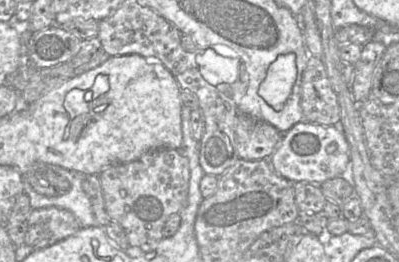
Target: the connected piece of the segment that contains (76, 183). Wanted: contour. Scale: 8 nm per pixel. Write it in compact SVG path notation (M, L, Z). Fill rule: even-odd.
M49 164L50 169L65 177L70 183L70 190L60 196L48 197L36 192L23 175L24 192L28 195L32 209L56 206L71 211L79 221L81 228L97 225L90 198L82 188L82 182L86 174L63 168L55 164Z

